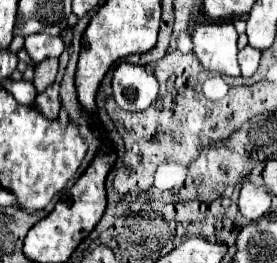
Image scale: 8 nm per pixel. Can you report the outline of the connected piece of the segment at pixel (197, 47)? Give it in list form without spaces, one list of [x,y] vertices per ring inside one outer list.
[[[196,22],[192,30],[192,54],[206,70],[240,76],[236,40],[238,32],[230,22]]]

